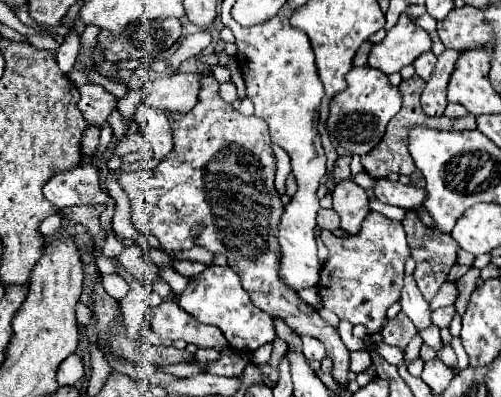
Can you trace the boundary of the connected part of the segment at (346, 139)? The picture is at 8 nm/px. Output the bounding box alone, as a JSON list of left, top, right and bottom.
[327,66,401,156]

